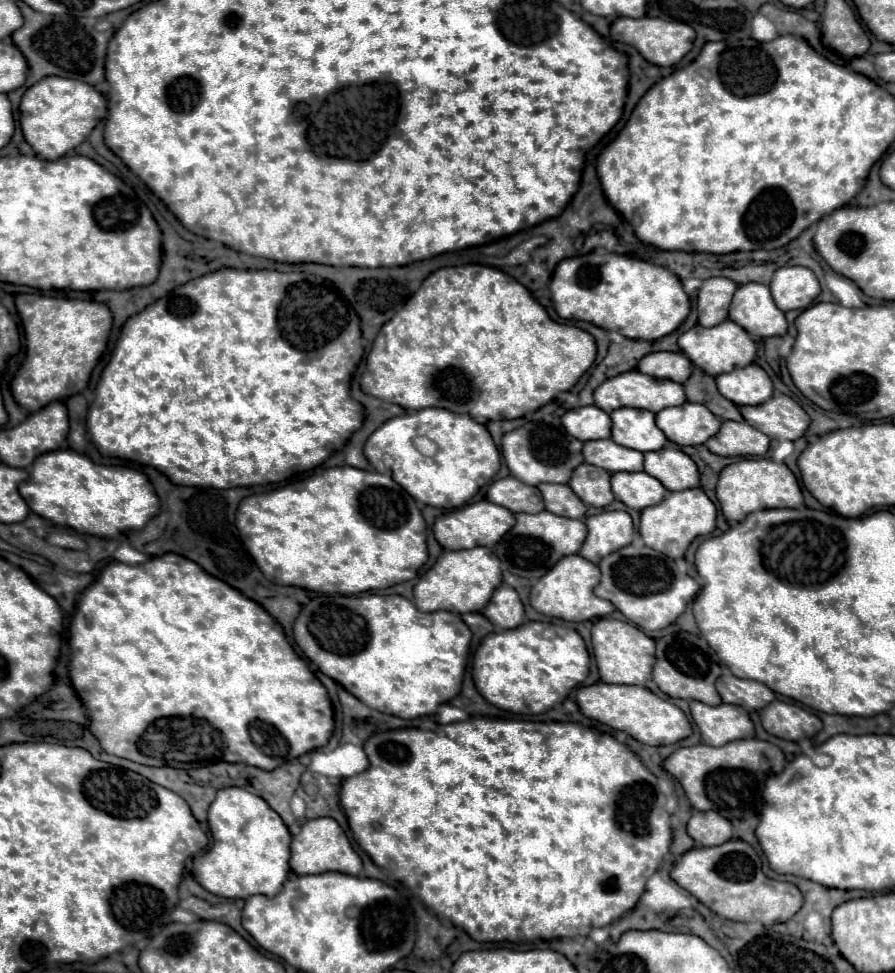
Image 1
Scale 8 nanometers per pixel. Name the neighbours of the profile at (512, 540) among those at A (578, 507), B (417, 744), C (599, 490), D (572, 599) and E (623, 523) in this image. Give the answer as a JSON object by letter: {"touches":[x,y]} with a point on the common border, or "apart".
{"A":{"touches":[563,515]},"B":"apart","C":"apart","D":{"touches":[554,564]},"E":{"touches":[586,534]}}

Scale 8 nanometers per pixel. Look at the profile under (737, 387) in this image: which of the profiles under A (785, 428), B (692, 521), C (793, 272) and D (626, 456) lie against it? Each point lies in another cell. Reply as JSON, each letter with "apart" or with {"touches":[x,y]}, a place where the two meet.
{"A":{"touches":[758,403]},"B":"apart","C":"apart","D":"apart"}

